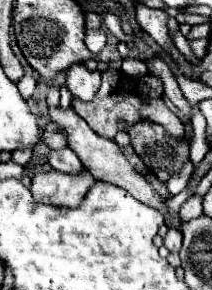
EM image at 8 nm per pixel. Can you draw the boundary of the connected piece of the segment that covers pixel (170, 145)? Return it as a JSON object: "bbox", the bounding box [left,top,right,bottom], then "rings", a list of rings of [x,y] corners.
{"bbox":[127,122,189,182],"rings":[[[137,122],[127,130],[127,134],[133,150],[145,166],[155,166],[153,174],[159,182],[167,182],[189,160],[189,142],[185,134],[183,138],[173,138],[161,124],[155,122]]]}

